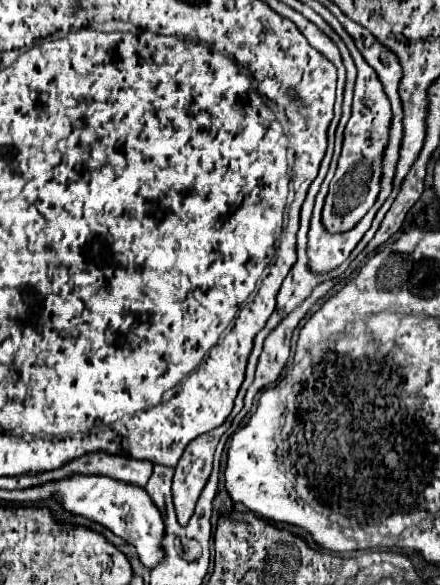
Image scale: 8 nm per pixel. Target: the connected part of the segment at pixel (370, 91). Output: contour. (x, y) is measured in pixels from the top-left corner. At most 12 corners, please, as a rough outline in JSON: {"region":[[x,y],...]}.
{"region":[[353,38],[357,66],[351,118],[341,152],[363,152],[381,172],[391,120],[389,100]]}

